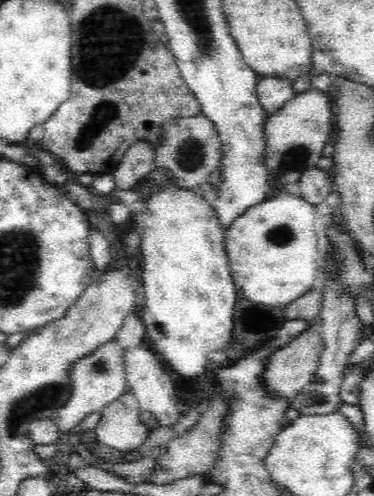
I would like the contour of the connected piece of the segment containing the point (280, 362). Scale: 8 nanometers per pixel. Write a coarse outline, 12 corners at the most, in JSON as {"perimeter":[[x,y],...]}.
{"perimeter":[[302,332],[266,360],[262,381],[293,404],[320,366],[321,334]]}

